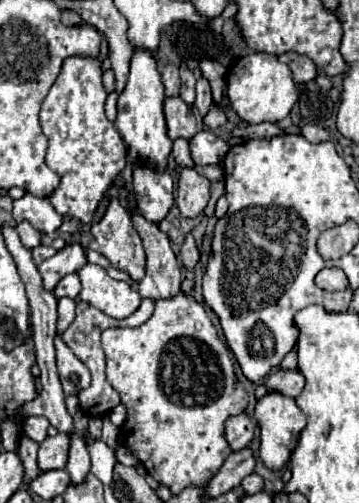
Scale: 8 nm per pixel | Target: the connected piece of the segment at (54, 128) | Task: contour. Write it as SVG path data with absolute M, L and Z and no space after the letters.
M68 57L62 63L60 75L54 81L50 93L46 95L46 99L42 103L42 111L40 111L40 125L42 125L44 135L50 141L50 147L46 153L46 165L60 175L60 183L54 189L54 193L50 195L50 201L60 215L74 217L82 223L92 223L94 213L96 213L104 193L116 183L118 175L122 173L122 169L126 165L124 141L122 141L120 133L116 131L114 123L104 113L106 97L108 97L108 93L102 85L100 59L96 59L96 57Z

